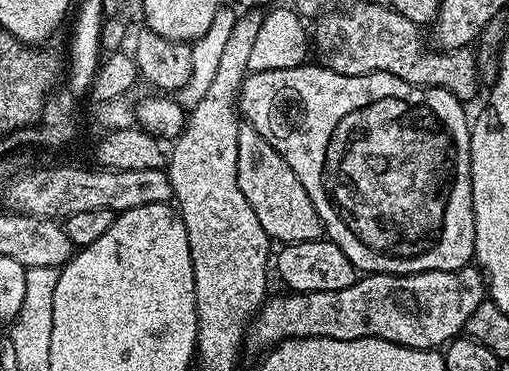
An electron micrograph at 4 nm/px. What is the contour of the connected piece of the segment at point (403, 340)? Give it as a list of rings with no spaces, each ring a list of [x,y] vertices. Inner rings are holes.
[[[465,267],[459,272],[447,273],[441,269],[428,269],[424,273],[416,273],[413,277],[395,277],[392,273],[372,273],[369,277],[361,276],[350,287],[346,287],[342,291],[314,291],[313,293],[297,293],[288,291],[284,296],[284,309],[280,309],[278,314],[278,333],[280,340],[287,341],[294,337],[325,337],[326,339],[338,339],[339,341],[353,341],[354,339],[366,339],[373,337],[374,339],[382,339],[390,343],[398,343],[405,345],[411,349],[434,349],[439,350],[441,347],[447,346],[448,342],[461,336],[466,319],[470,319],[470,315],[476,310],[480,302],[486,297],[486,278],[479,268]]]

